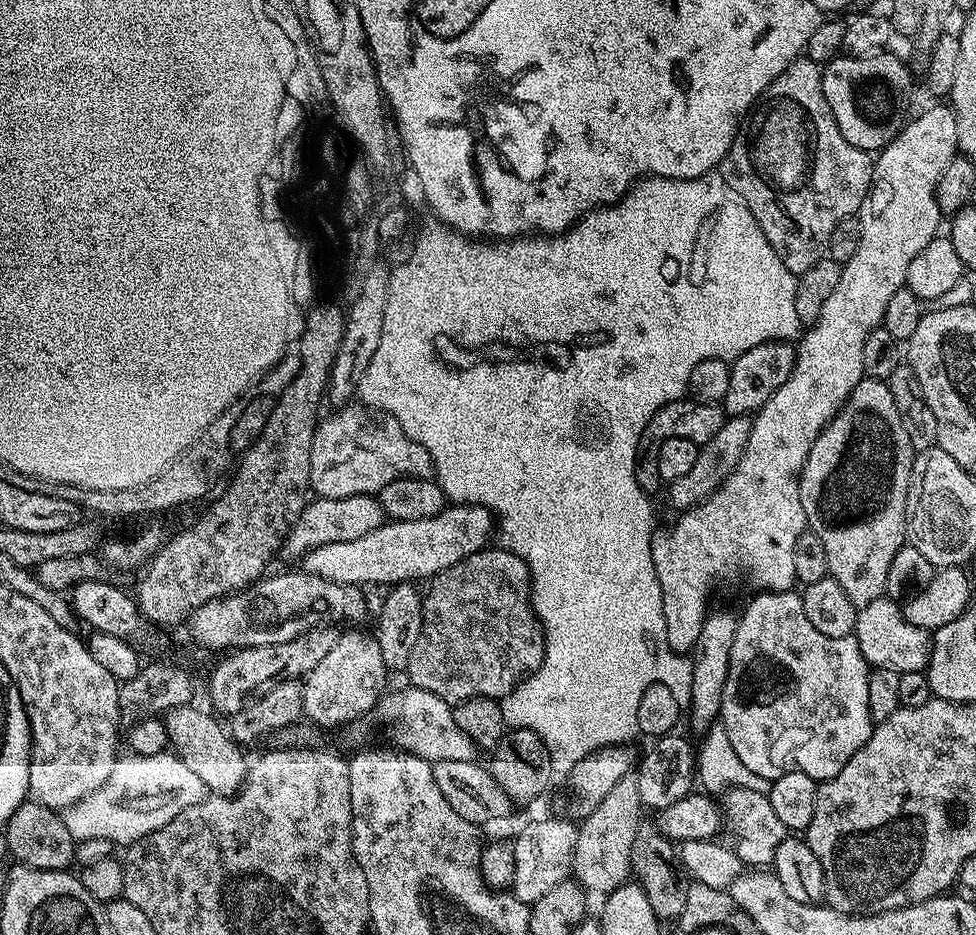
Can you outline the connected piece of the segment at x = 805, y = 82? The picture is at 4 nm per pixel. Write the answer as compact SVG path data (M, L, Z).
M801 58L790 62L790 66L774 78L770 87L752 105L718 169L728 189L744 199L758 226L762 226L766 242L774 246L774 254L778 254L785 266L797 274L810 270L810 266L821 259L828 239L834 234L834 226L848 216L856 216L872 189L873 157L858 146L850 146L850 142L842 138L830 102L824 97L823 77L821 65L813 60Z

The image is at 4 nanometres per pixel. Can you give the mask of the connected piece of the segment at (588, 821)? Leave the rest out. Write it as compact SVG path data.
M629 774L610 789L610 794L598 802L589 816L579 821L576 829L572 876L585 893L607 894L618 886L629 883L633 875L630 852L634 836L642 821L642 805L635 775Z

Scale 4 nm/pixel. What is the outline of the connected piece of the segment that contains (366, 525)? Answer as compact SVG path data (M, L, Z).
M321 496L319 498L312 498L305 503L302 514L298 518L298 522L294 522L294 526L290 530L290 534L284 539L282 545L283 555L296 556L296 558L303 558L310 550L318 550L318 546L330 546L330 542L354 542L354 538L362 538L362 534L370 534L370 530L378 530L380 524L385 523L386 517L382 506L380 505L379 499L376 496L351 496L350 498L326 498Z

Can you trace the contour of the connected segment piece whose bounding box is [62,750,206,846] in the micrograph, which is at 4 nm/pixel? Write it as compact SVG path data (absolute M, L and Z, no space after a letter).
M165 750L153 756L121 755L110 778L94 794L63 809L66 830L77 842L84 839L109 839L114 846L127 846L146 834L157 832L170 818L182 814L186 806L204 799L202 778L193 774L179 756Z

